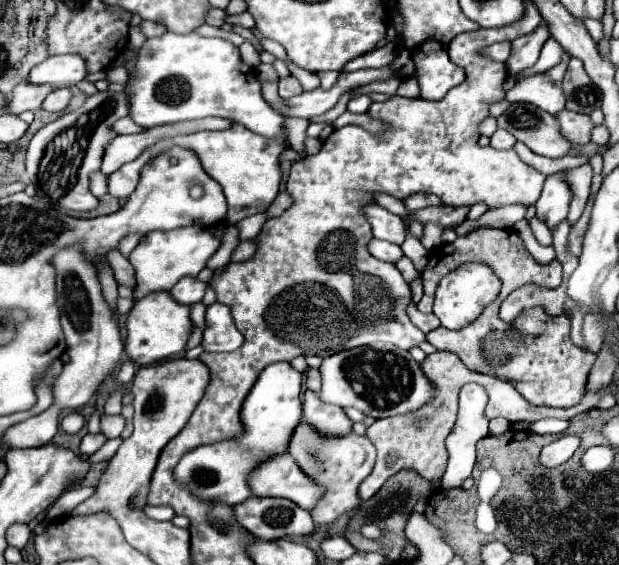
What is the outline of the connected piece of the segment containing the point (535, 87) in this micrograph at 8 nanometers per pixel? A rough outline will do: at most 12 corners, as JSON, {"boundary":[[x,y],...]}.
{"boundary":[[569,59],[519,79],[509,103],[531,103],[551,115],[565,109],[561,79]]}

